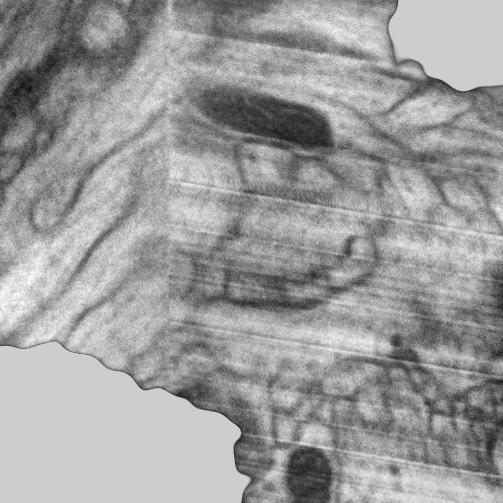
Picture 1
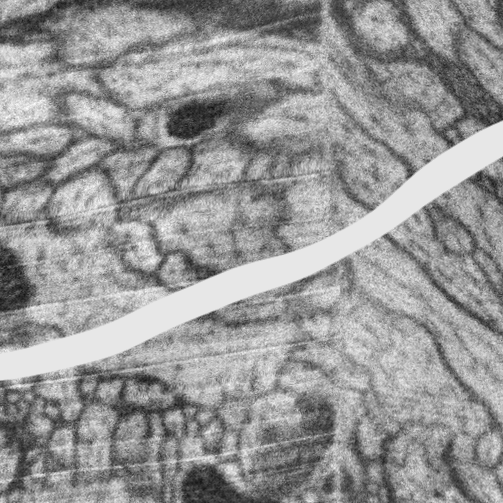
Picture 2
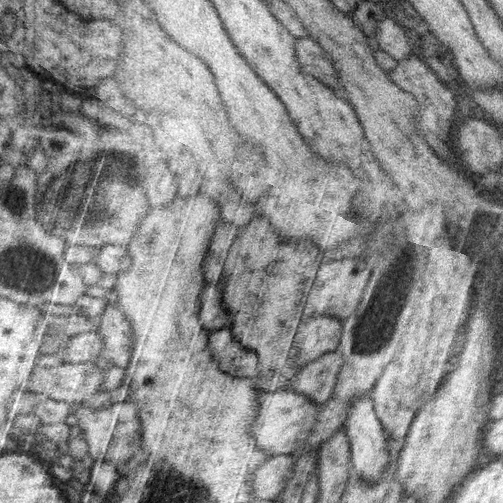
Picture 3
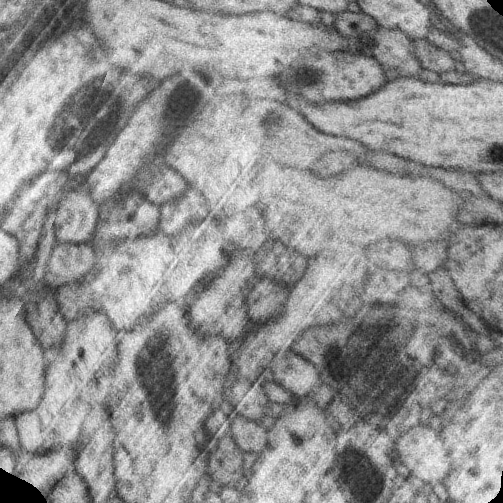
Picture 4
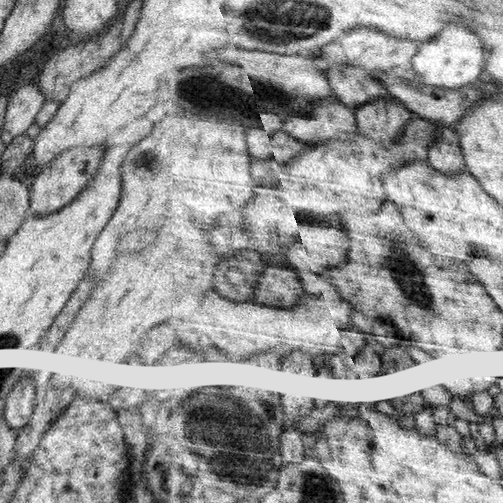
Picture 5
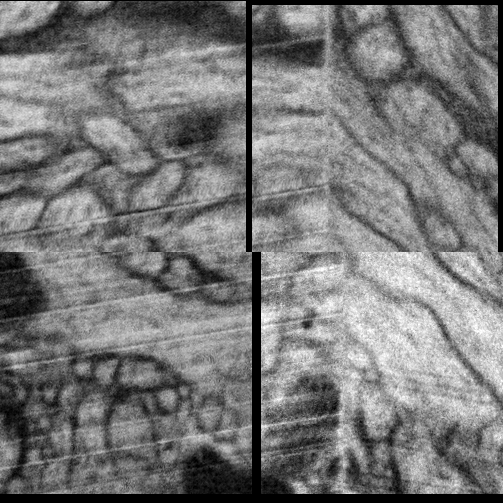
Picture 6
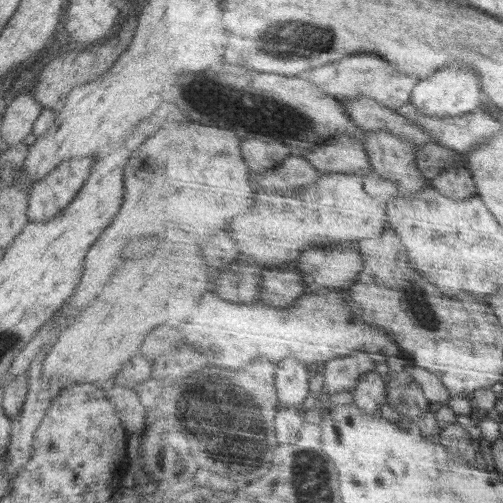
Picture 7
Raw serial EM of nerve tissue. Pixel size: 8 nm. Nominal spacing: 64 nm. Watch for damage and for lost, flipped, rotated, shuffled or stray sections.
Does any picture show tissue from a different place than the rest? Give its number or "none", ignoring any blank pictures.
none

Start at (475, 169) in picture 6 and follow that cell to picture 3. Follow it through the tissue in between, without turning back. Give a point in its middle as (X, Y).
(390, 39)

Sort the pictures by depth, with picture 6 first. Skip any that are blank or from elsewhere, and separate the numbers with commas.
6, 2, 3, 1, 7, 5, 4

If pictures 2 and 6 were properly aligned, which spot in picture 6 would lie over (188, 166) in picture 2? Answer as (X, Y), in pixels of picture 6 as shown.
(188, 180)

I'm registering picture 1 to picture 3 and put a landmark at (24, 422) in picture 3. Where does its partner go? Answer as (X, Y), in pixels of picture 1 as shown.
(457, 455)

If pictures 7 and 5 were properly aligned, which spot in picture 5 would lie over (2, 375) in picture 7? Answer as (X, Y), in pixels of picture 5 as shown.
(6, 395)

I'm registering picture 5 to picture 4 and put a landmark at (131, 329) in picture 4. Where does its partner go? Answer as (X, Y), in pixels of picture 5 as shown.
(381, 202)

